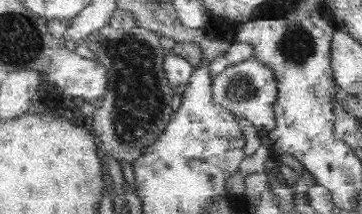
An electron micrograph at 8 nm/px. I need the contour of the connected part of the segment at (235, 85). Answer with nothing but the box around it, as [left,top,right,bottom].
[212,59,277,130]

